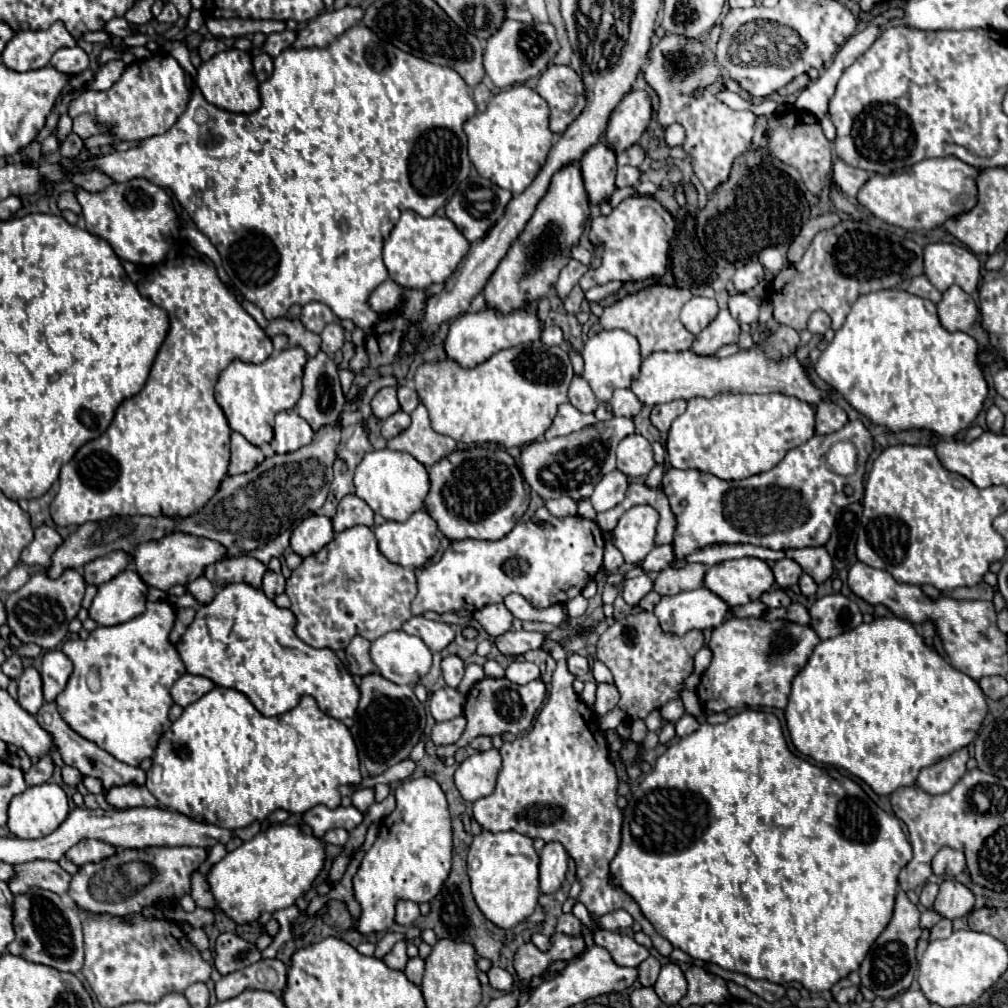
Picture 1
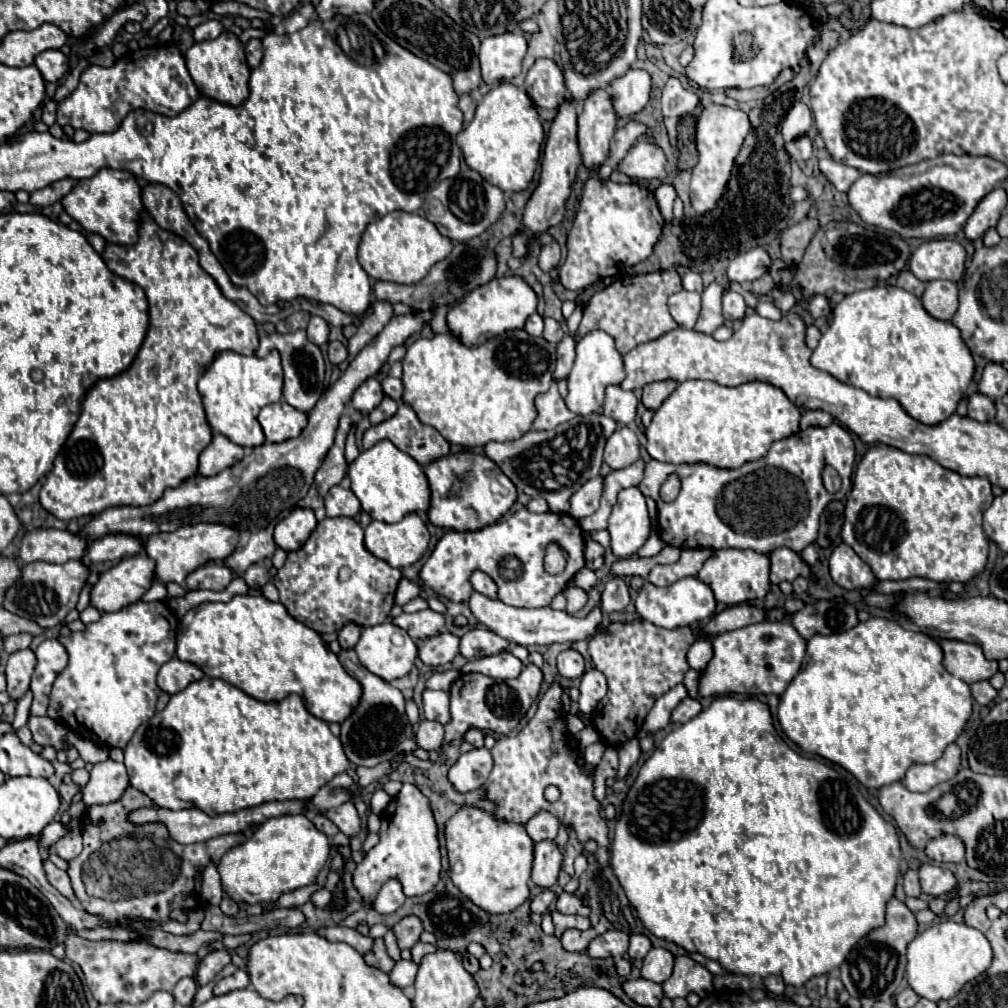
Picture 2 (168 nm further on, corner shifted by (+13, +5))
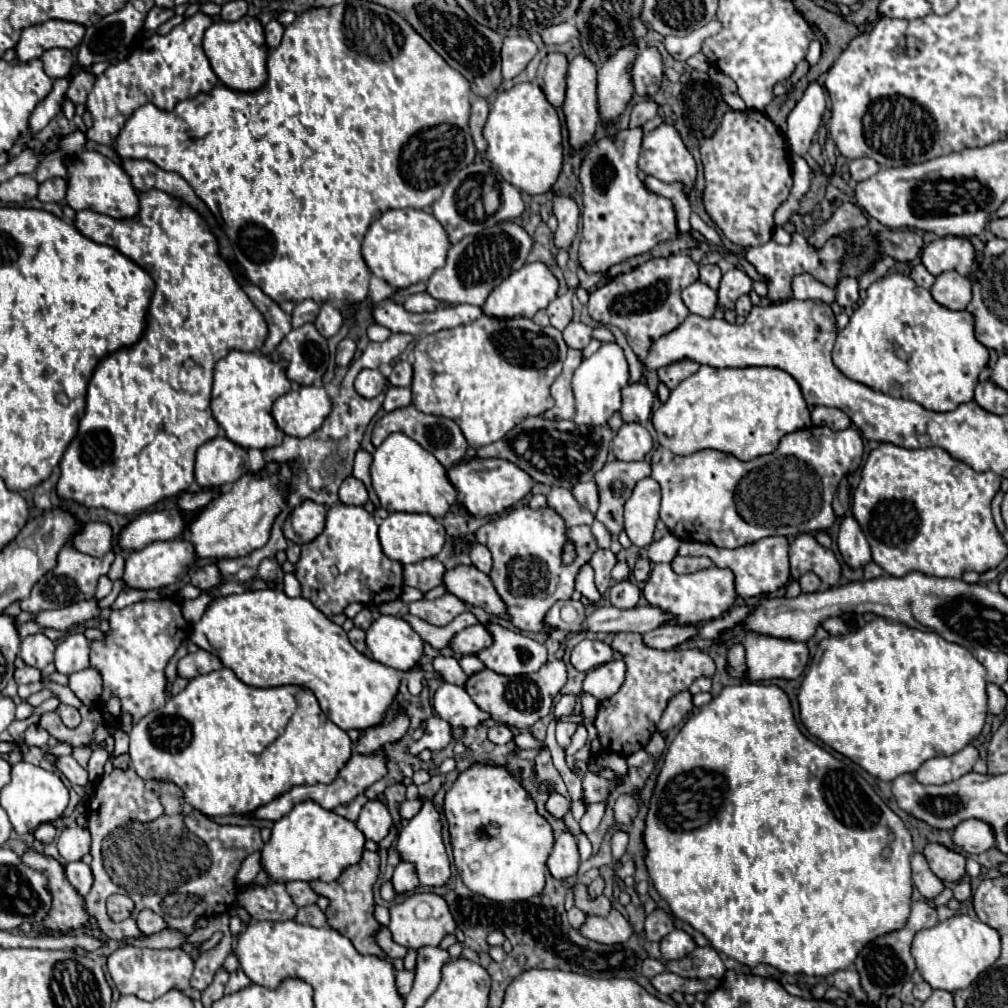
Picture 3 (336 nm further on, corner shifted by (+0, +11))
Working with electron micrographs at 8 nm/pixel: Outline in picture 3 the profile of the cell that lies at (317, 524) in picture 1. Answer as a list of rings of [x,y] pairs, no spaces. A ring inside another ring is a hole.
[[[303,501],[287,517],[287,521],[283,525],[283,533],[289,541],[293,541],[297,545],[305,545],[323,531],[325,519],[327,519],[325,505],[319,505],[315,501]]]

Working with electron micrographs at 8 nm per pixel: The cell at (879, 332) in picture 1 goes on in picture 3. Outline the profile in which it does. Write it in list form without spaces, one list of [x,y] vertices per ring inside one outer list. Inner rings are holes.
[[[892,273],[877,279],[875,283],[871,283],[871,287],[867,289],[865,293],[865,299],[863,303],[853,311],[853,315],[849,317],[849,323],[843,331],[837,333],[837,341],[835,341],[835,347],[833,347],[833,363],[837,365],[837,369],[847,375],[849,379],[853,381],[859,381],[875,391],[881,391],[885,395],[891,395],[891,397],[903,397],[903,399],[911,399],[911,401],[917,401],[919,405],[923,405],[925,409],[929,411],[937,411],[937,413],[947,413],[947,411],[955,411],[959,405],[963,403],[969,403],[973,401],[973,391],[975,391],[975,385],[977,385],[977,377],[979,373],[987,367],[987,361],[989,361],[989,351],[987,347],[983,347],[975,335],[973,335],[973,315],[969,311],[951,311],[943,305],[939,305],[931,293],[919,285],[915,285],[915,281],[908,275],[901,273]]]

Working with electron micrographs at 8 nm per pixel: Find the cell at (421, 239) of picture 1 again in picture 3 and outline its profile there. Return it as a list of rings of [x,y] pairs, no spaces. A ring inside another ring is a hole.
[[[399,209],[383,213],[367,231],[361,253],[379,279],[385,279],[393,287],[409,287],[419,281],[427,281],[431,273],[447,263],[447,251],[451,247],[445,227],[421,209]]]

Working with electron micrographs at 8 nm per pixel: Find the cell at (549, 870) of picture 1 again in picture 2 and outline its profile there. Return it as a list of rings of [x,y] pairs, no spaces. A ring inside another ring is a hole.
[[[540,841],[534,849],[534,865],[532,865],[532,881],[538,887],[550,889],[556,885],[558,873],[562,867],[562,853],[554,841]]]

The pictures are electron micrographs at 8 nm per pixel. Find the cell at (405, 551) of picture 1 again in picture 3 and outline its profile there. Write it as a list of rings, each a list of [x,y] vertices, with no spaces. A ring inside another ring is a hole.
[[[389,513],[389,517],[385,517],[379,525],[379,541],[381,541],[383,553],[389,559],[409,565],[409,563],[417,563],[417,561],[435,557],[441,551],[441,547],[445,543],[445,527],[441,525],[439,519],[435,519],[431,515]]]

